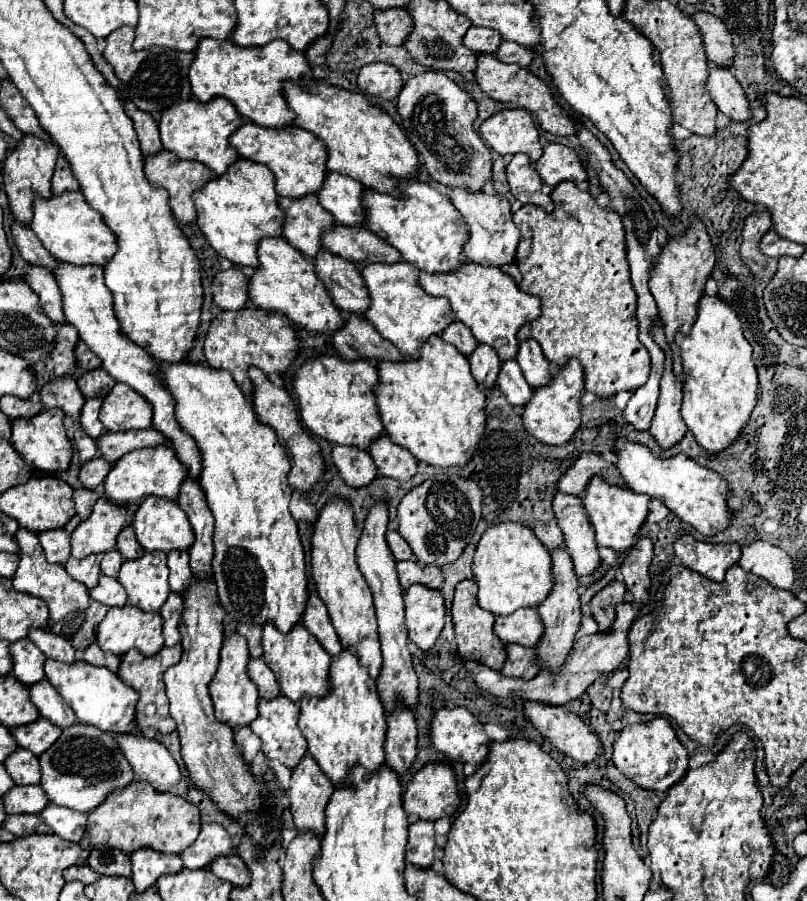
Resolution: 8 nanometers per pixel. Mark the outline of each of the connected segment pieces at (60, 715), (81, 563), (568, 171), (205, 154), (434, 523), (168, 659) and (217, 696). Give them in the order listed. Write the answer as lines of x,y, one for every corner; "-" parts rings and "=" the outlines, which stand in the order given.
48,680
30,686
30,696
40,710
40,716
54,722
56,726
68,728
76,722
74,710
70,710
70,706
64,702
64,698
54,690
54,686
=
86,556
82,560
78,558
68,558
66,562
66,570
68,574
82,582
88,590
92,590
96,584
98,584
98,578
100,578
100,566
96,562
96,556
=
548,144
544,148
542,158
536,162
536,172
540,174
542,182
550,186
558,186
564,180
578,184
588,178
580,156
562,144
=
214,98
212,102
206,104
198,100
188,100
188,102
178,102
162,112
160,138
164,150
170,150
184,160
198,160
208,168
212,168
216,174
226,174
230,162
236,162
240,158
234,146
230,144
230,136
244,122
246,122
244,116
238,114
236,108
226,98
=
446,474
426,480
424,484
408,492
398,506
400,534
394,530
386,534
386,542
394,560
410,560
414,552
414,556
422,564
446,566
456,562
456,558
464,552
480,522
480,504
482,504
482,490
474,480
446,476
=
176,644
172,648
164,646
164,650
160,650
154,656
142,656
142,652
138,652
138,650
130,650
128,654
122,656
122,664
120,664
118,676
120,676
122,682
132,686
140,694
140,700
138,700
138,706
136,706
136,722
138,722
140,730
154,728
160,734
170,734
170,732
176,730
176,722
168,714
168,698
166,698
166,692
164,692
162,674
170,666
178,664
180,656
182,656
182,646
180,644
=
236,632
232,636
226,636
224,648
220,654
220,666
210,684
210,696
212,696
214,708
216,708
216,718
232,728
240,726
240,728
234,728
234,738
236,738
236,744
244,750
244,760
250,764
262,744
260,744
260,738
248,726
258,716
258,688
252,682
252,678
248,676
248,670
246,670
248,660
250,660
250,654
248,654
246,638

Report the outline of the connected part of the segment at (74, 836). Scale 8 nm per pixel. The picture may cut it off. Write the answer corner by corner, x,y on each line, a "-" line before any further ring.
46,806
40,818
62,838
70,842
80,842
86,832
86,814
62,808
62,806

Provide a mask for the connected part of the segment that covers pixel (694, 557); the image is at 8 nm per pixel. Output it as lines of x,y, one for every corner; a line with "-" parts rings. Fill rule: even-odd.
690,534
680,536
674,542
674,550
686,568
714,582
722,582
726,570
734,566
740,558
738,544
708,544
694,540

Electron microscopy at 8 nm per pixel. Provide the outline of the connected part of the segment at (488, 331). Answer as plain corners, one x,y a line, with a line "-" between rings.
466,262
458,272
448,272
448,274
422,272
420,286
430,296
448,298
456,318
472,330
478,342
492,346
502,362
506,362
506,358
510,360
516,358
518,354
516,334
520,326
524,326
526,322
532,322
540,314
540,300
536,296
520,292
518,284
508,274
502,274
500,268

